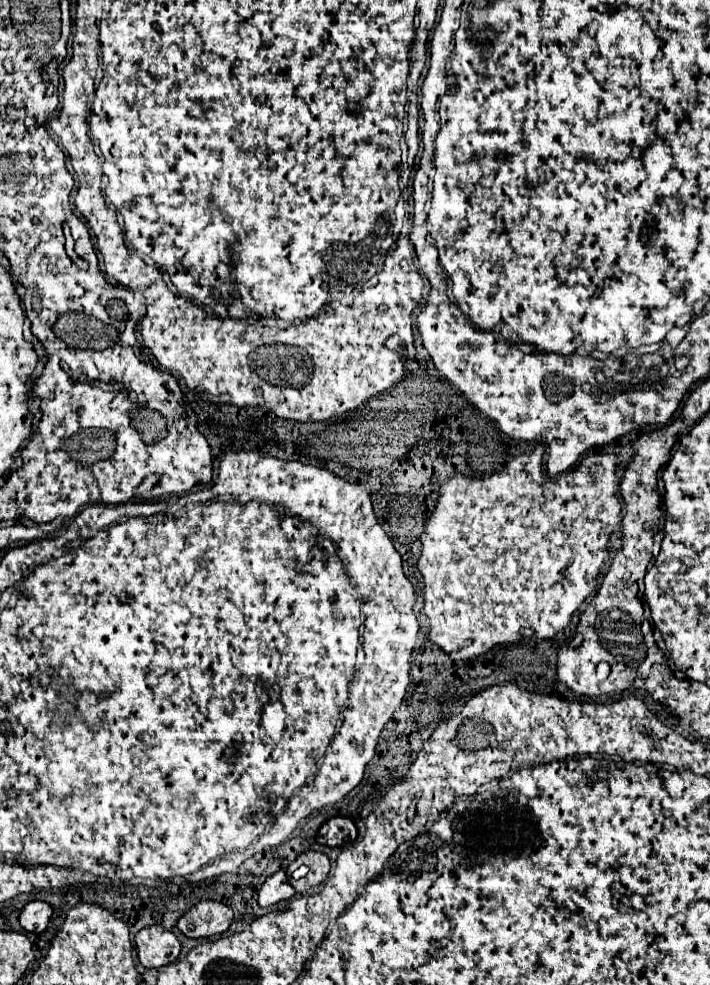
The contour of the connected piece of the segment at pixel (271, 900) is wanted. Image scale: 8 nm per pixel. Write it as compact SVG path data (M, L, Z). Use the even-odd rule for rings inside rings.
M277 871L275 875L267 877L267 881L263 883L261 891L259 891L259 905L261 907L271 907L279 901L291 899L295 895L295 889L289 883L289 877L285 875L285 871Z

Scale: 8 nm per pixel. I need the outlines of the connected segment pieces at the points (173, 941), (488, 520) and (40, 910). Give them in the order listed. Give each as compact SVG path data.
M151 925L135 935L137 957L143 967L163 967L179 957L179 939L163 925Z
M537 445L534 450L529 450L529 455L521 455L515 457L501 473L495 473L487 479L481 481L471 481L467 477L453 477L449 483L445 483L439 491L439 499L437 499L437 507L431 515L431 519L425 525L423 531L423 551L419 557L419 571L423 573L423 583L425 583L425 615L431 621L431 633L429 639L439 645L445 653L449 653L453 659L475 659L479 655L485 655L493 645L505 645L505 643L515 643L519 639L519 629L531 629L537 639L551 639L555 633L563 631L569 623L573 613L579 609L579 605L591 595L591 591L595 589L595 579L599 575L599 571L607 558L607 545L613 533L613 527L619 523L619 515L621 515L621 507L619 507L619 499L617 499L616 485L616 469L617 457L614 454L606 453L601 450L595 450L586 454L581 463L557 477L549 477L545 473L545 467L542 458L545 449L541 445Z
M31 901L23 907L23 911L19 913L19 923L25 931L31 933L41 933L45 931L47 923L51 917L51 907L45 901Z

